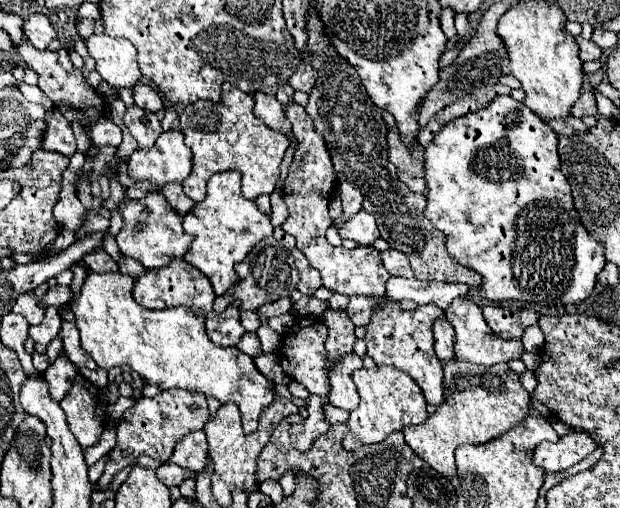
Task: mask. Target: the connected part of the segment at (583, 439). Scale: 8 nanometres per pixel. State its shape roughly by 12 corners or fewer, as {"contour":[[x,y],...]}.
{"contour":[[587,432],[541,442],[533,460],[561,472],[587,458],[597,442]]}

